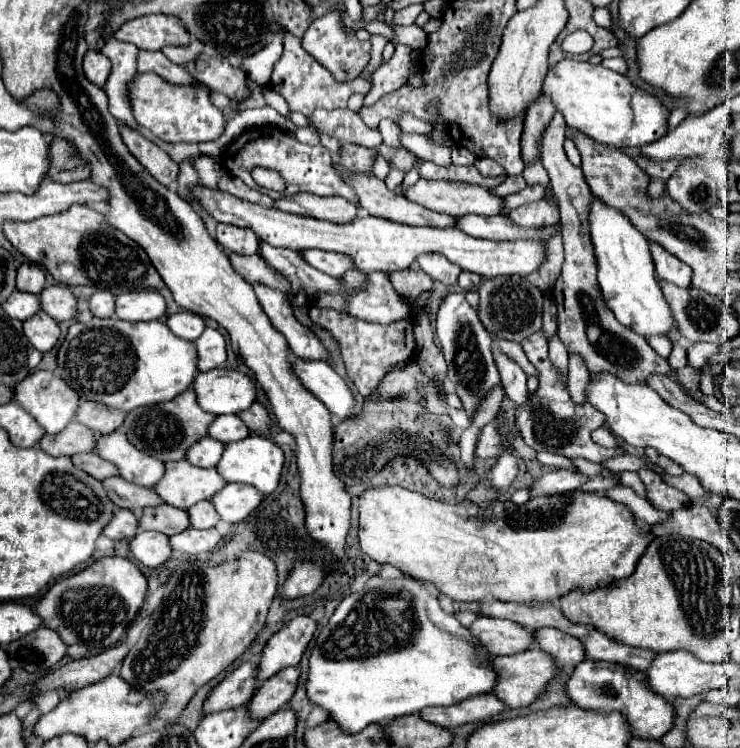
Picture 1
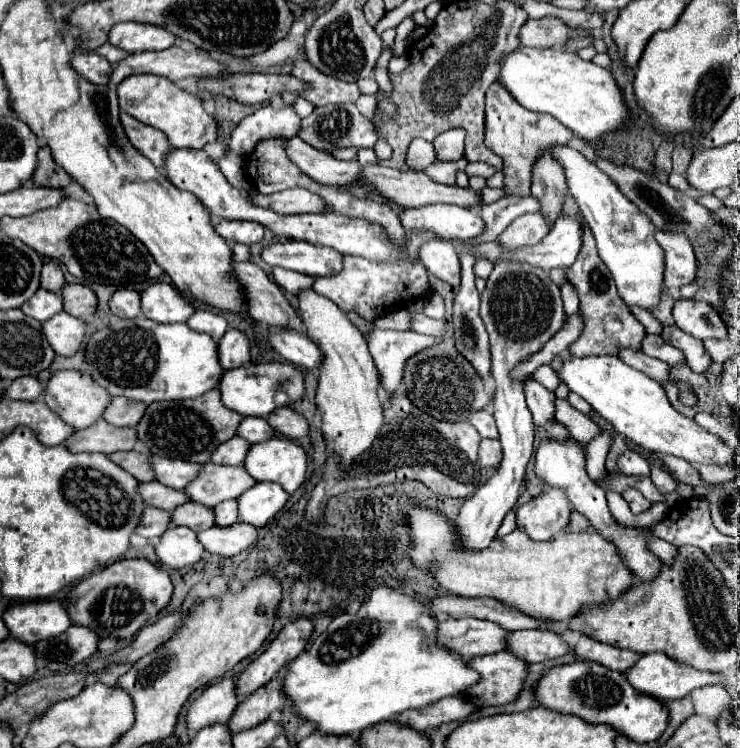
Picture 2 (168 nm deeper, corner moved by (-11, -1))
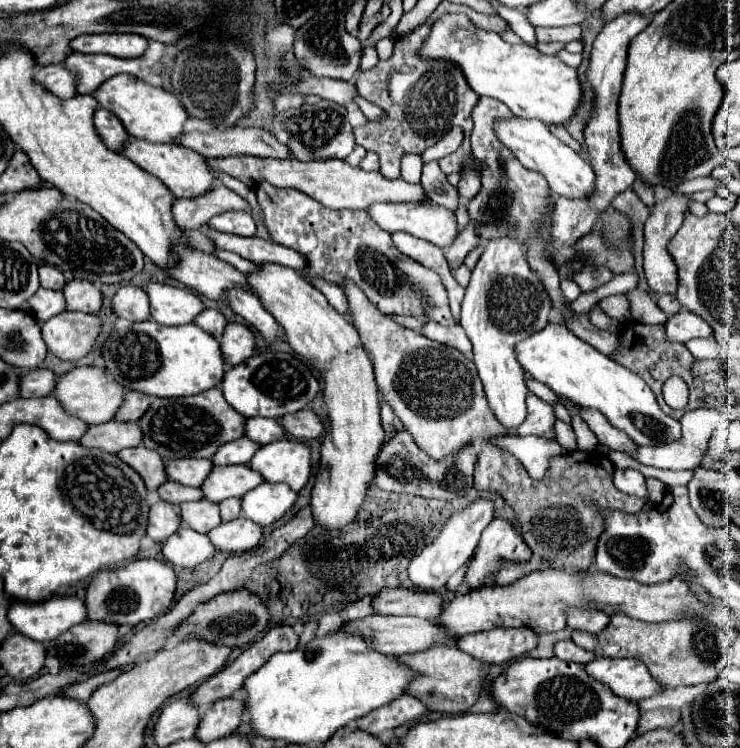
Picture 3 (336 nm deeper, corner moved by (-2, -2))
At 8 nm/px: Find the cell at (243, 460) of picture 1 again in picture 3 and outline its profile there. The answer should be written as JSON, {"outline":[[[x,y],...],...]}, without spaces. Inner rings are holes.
{"outline":[[[292,439],[274,441],[254,453],[250,469],[258,471],[268,483],[286,483],[292,491],[300,491],[310,477],[310,449]]]}

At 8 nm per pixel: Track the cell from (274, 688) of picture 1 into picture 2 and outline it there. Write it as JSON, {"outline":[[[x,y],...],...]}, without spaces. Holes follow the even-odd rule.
{"outline":[[[277,676],[271,682],[267,682],[263,688],[259,688],[255,694],[247,696],[233,712],[231,720],[227,722],[229,732],[243,732],[249,728],[255,728],[257,724],[265,722],[267,716],[273,710],[281,710],[287,702],[283,694],[279,694],[283,680]]]}

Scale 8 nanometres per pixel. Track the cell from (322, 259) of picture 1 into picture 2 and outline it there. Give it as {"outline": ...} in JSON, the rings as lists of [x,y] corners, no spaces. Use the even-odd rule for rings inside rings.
{"outline":[[[301,240],[273,242],[261,250],[261,260],[269,266],[283,266],[311,276],[329,276],[343,268],[339,252]]]}

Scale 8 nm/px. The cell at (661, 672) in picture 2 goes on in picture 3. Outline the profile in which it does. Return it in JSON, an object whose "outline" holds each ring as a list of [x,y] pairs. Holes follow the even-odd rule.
{"outline":[[[594,659],[590,665],[586,665],[586,671],[606,683],[616,695],[640,701],[644,697],[652,697],[664,691],[664,687],[654,681],[648,667],[638,659]]]}

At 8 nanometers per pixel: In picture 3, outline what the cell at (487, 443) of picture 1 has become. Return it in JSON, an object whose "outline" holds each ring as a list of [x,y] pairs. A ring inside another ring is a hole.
{"outline":[[[484,441],[474,469],[474,487],[478,491],[498,491],[516,511],[522,537],[530,545],[532,555],[564,569],[588,569],[592,565],[594,545],[602,533],[602,517],[598,517],[596,509],[590,509],[586,501],[594,499],[598,507],[622,509],[626,513],[638,513],[646,503],[642,497],[626,495],[614,487],[612,461],[600,451],[572,451],[554,457],[546,481],[534,481],[516,457]]]}

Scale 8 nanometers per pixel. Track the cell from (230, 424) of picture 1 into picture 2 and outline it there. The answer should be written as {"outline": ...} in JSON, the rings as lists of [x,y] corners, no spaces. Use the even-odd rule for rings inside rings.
{"outline":[[[245,418],[239,426],[239,436],[243,436],[245,440],[251,440],[251,444],[257,442],[265,442],[269,438],[275,436],[275,430],[269,426],[269,422],[265,418]]]}

